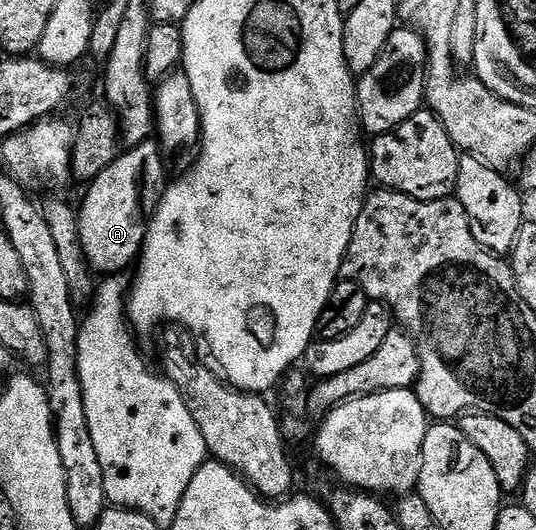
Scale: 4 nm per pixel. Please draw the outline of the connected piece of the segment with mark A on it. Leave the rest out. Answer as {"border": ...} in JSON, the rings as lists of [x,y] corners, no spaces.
{"border":[[[158,141],[142,142],[140,146],[124,149],[101,176],[94,178],[86,187],[87,195],[83,198],[83,207],[78,207],[80,240],[84,248],[84,256],[91,270],[99,276],[110,276],[130,271],[143,253],[143,241],[147,235],[147,224],[155,215],[163,192],[169,185],[169,167],[159,149]]]}

